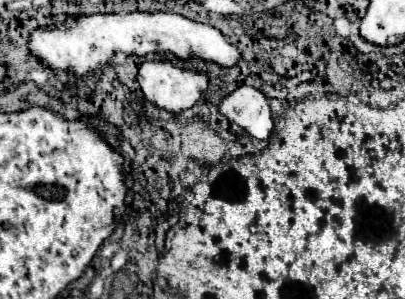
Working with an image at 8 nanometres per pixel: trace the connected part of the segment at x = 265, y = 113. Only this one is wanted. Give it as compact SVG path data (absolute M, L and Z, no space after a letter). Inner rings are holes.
M243 85L243 92L236 89L226 95L222 105L218 105L218 113L242 127L252 139L268 139L274 127L268 99L252 86Z

